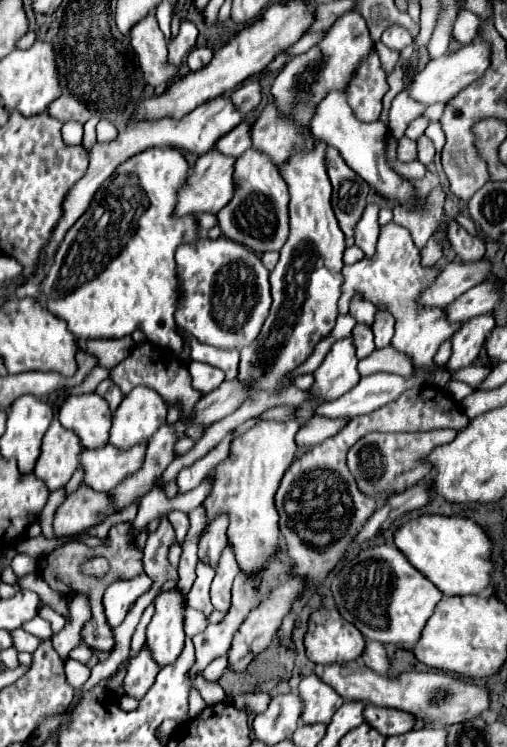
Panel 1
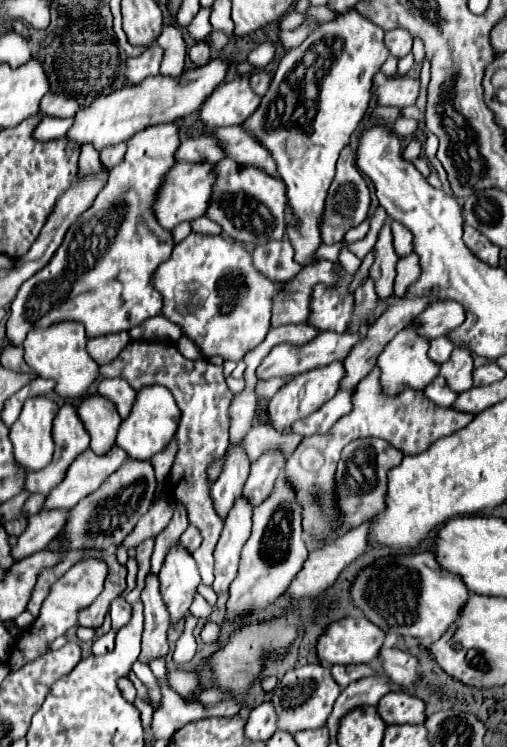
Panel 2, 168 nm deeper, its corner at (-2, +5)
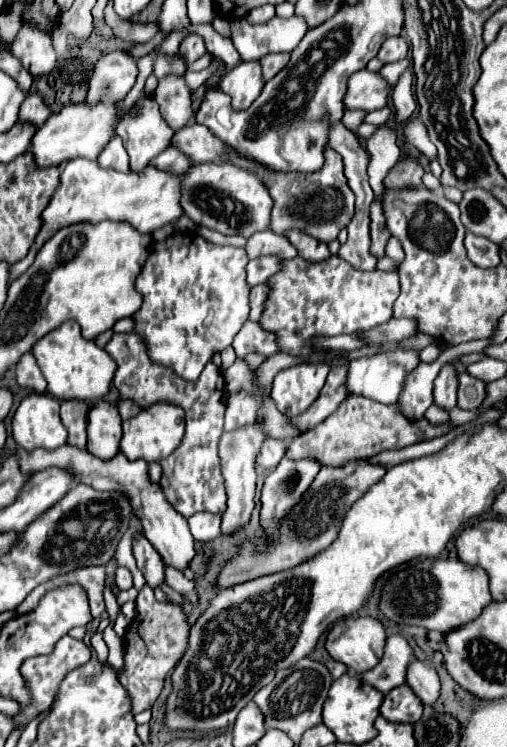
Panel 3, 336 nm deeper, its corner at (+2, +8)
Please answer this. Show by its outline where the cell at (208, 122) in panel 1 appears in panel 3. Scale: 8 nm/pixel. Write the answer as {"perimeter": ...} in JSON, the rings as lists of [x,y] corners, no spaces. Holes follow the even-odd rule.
{"perimeter":[[[242,61],[234,69],[230,69],[218,83],[218,89],[228,93],[232,99],[232,109],[244,111],[250,103],[256,101],[264,87],[260,63],[258,61]]]}

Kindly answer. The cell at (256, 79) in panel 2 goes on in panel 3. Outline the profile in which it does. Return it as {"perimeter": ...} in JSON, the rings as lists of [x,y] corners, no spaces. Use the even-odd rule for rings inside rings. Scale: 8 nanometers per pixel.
{"perimeter":[[[278,53],[278,55],[266,55],[264,59],[260,59],[262,65],[262,79],[268,81],[272,79],[290,59],[290,53]]]}

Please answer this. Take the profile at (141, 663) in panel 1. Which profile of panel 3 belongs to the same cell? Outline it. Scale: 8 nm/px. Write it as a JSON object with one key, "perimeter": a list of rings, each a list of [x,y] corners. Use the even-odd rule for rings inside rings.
{"perimeter":[[[138,537],[134,541],[134,557],[138,569],[144,573],[146,585],[156,589],[164,585],[164,563],[160,555],[154,551],[154,547],[148,543],[148,539]]]}

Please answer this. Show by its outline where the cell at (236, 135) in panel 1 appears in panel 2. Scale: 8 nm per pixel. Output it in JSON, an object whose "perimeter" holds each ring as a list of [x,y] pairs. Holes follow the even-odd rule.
{"perimeter":[[[188,138],[176,150],[176,162],[210,162],[216,164],[224,158],[224,150],[216,138]]]}

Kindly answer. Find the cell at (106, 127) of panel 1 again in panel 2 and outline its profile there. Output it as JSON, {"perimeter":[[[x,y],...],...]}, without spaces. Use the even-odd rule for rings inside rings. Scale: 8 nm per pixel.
{"perimeter":[[[120,144],[120,146],[112,146],[108,150],[102,150],[100,152],[100,160],[104,166],[108,168],[114,168],[116,164],[120,164],[124,160],[124,152],[126,152],[126,144]]]}

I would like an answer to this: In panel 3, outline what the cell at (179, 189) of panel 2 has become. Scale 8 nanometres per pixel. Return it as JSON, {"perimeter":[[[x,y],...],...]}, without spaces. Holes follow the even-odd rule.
{"perimeter":[[[72,159],[72,163],[64,163],[60,175],[60,189],[52,195],[48,207],[42,213],[42,229],[30,249],[30,253],[20,261],[10,265],[8,285],[18,279],[34,261],[36,251],[62,227],[80,223],[80,221],[126,221],[142,233],[154,233],[156,229],[176,223],[184,209],[180,207],[180,179],[184,175],[172,175],[168,171],[160,171],[156,167],[146,167],[142,173],[120,173],[114,169],[104,169],[96,161],[90,159]]]}

